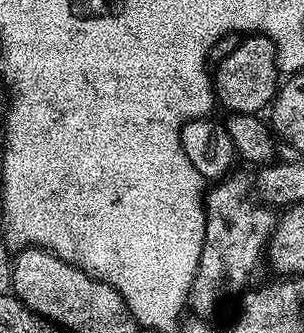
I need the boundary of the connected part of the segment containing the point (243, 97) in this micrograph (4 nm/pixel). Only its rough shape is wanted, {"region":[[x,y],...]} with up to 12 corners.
{"region":[[262,34],[212,71],[216,101],[262,113],[279,89],[277,49]]}

